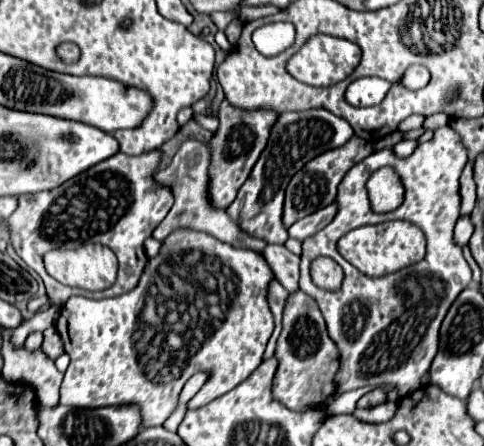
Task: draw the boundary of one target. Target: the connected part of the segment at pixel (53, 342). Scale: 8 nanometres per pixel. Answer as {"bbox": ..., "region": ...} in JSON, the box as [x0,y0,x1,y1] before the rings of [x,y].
{"bbox":[42,327,64,361],"region":[[[50,327],[50,329],[44,331],[42,351],[46,353],[46,357],[50,361],[56,361],[64,353],[64,343],[62,343],[62,339],[60,339],[60,335],[58,335],[58,331],[54,327]]]}

